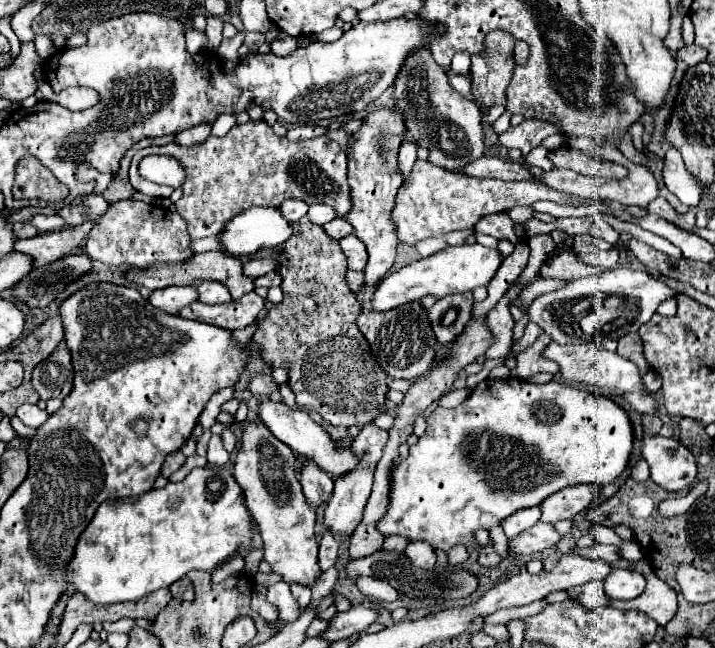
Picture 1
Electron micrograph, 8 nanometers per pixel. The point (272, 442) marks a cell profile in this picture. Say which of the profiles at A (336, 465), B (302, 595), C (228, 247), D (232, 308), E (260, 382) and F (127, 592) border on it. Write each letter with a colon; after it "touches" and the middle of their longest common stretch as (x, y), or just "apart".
A: touches (276, 436)
B: touches (301, 584)
C: apart
D: apart
E: apart
F: touches (242, 494)

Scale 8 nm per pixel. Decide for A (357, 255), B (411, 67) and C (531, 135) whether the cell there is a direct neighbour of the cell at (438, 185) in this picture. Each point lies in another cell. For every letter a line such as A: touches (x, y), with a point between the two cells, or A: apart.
A: apart
B: touches (439, 166)
C: apart

